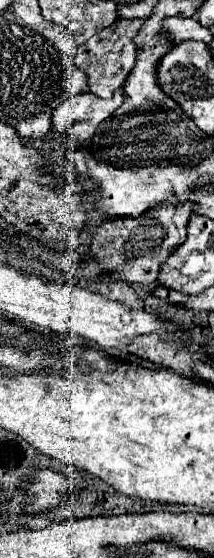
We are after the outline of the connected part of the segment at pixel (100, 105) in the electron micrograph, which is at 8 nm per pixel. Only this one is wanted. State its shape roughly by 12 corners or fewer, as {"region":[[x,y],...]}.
{"region":[[78,94],[52,112],[56,130],[80,144],[124,102]]}

